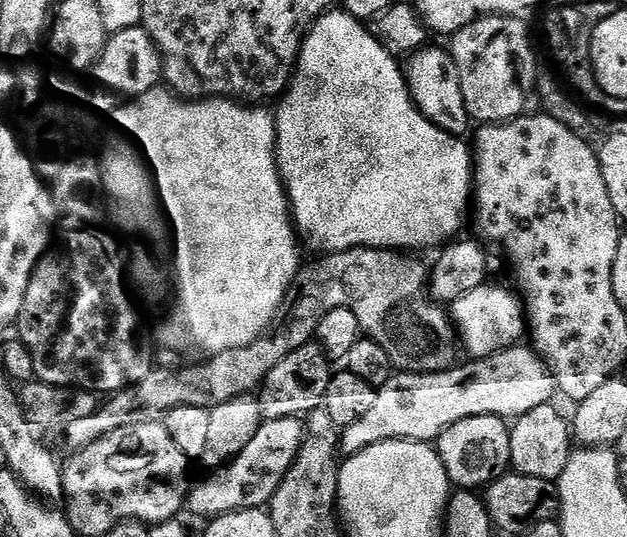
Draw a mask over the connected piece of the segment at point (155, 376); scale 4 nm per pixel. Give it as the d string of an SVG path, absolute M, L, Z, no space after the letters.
M349 249L348 251L340 251L339 253L327 253L319 256L318 261L314 261L311 265L303 264L299 268L298 273L294 276L294 282L290 284L289 291L284 295L284 299L280 303L280 307L276 311L276 315L268 323L268 327L264 327L264 331L260 335L256 335L256 339L252 339L252 343L248 343L244 347L232 347L232 351L220 351L220 355L212 355L211 357L199 360L199 365L186 365L183 369L162 369L155 367L152 371L148 371L148 375L144 375L144 379L140 379L140 383L129 385L127 389L121 389L118 393L113 394L109 399L103 400L98 406L98 410L92 415L88 415L88 419L76 419L76 423L67 425L64 430L66 441L71 446L71 450L77 451L84 449L96 443L98 439L104 439L106 435L112 431L116 431L120 427L128 427L132 423L144 423L145 421L162 421L168 411L172 411L172 407L204 407L212 410L220 407L220 403L228 403L237 397L245 397L253 394L255 391L261 390L262 384L268 379L268 374L272 372L277 365L280 364L280 359L287 357L292 351L296 351L300 347L311 344L315 340L318 328L320 327L320 319L324 319L324 315L328 315L328 311L336 311L336 307L348 307L348 311L353 311L356 319L360 319L360 327L365 336L371 337L376 343L380 343L380 347L384 347L384 351L388 351L388 359L392 359L392 363L396 366L399 373L443 373L454 368L459 364L460 357L460 342L457 332L454 328L454 322L451 314L446 313L441 304L435 303L428 292L428 265L422 261L417 261L417 256L407 255L402 251L392 249Z

